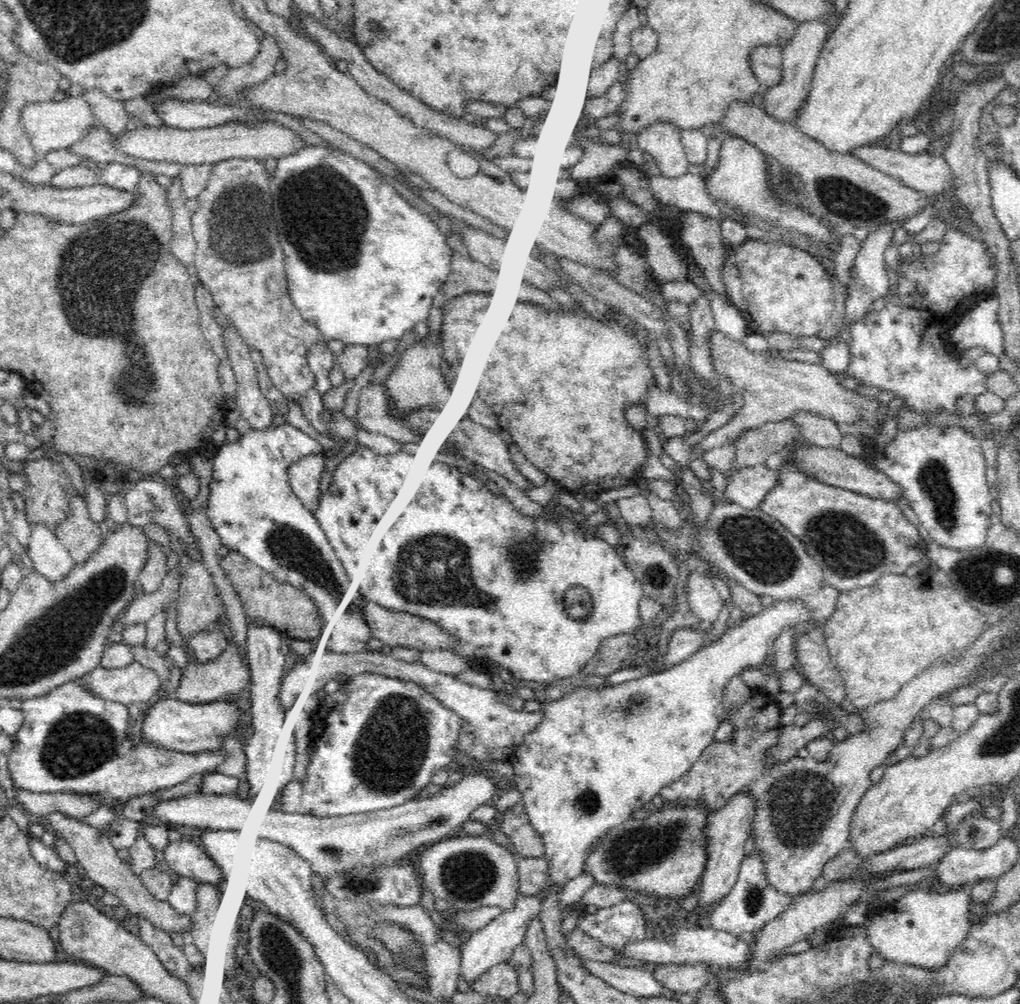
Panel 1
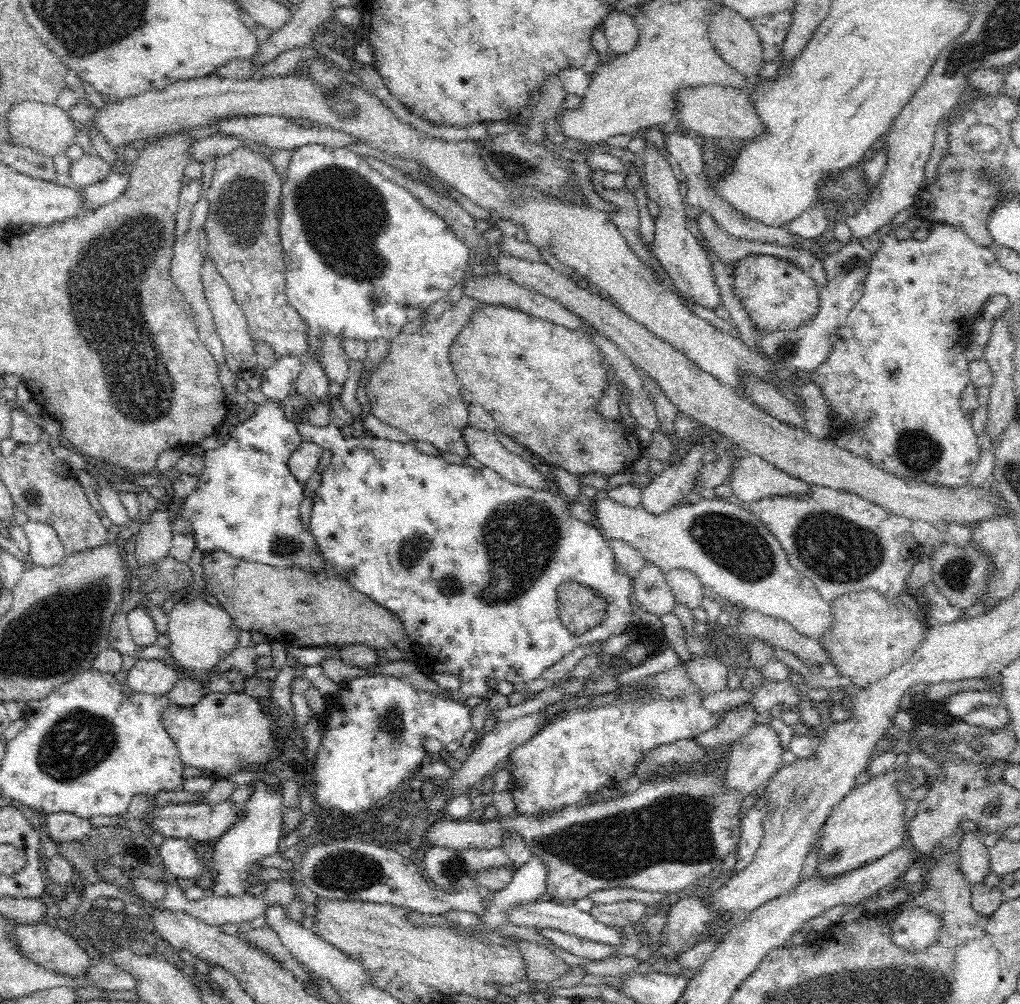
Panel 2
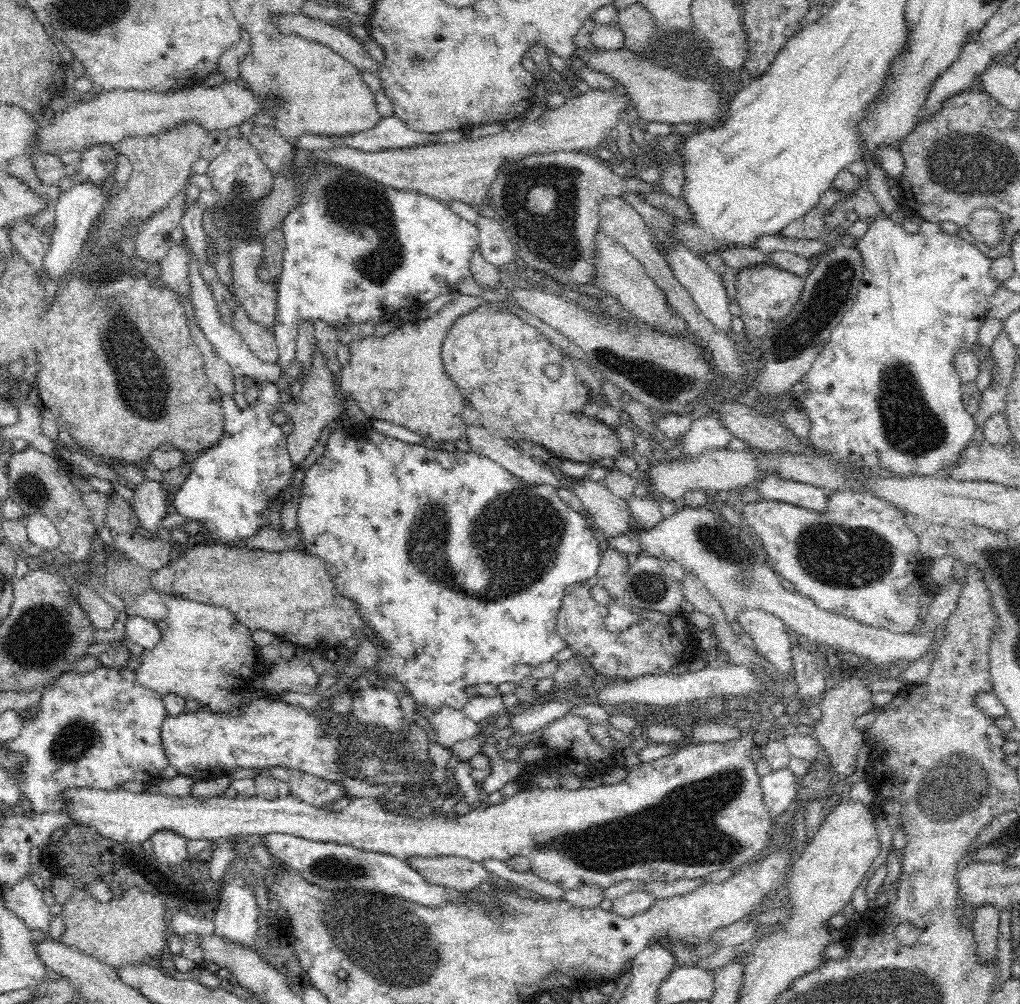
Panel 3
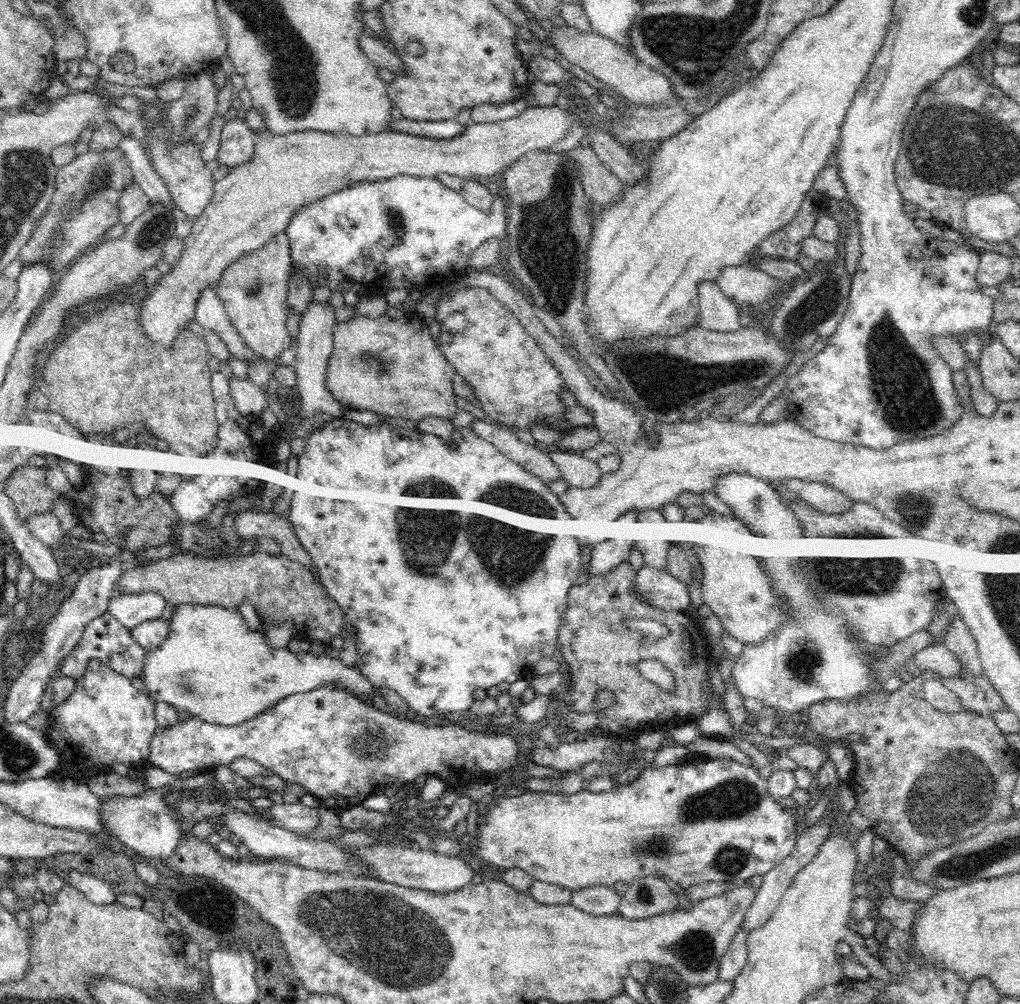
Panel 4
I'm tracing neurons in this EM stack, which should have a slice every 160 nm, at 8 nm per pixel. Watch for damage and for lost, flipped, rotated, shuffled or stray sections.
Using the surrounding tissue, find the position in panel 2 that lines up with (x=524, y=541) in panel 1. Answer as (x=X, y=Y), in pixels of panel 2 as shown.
(x=517, y=538)

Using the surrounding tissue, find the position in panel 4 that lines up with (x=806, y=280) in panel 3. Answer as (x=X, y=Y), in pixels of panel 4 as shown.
(x=807, y=274)

